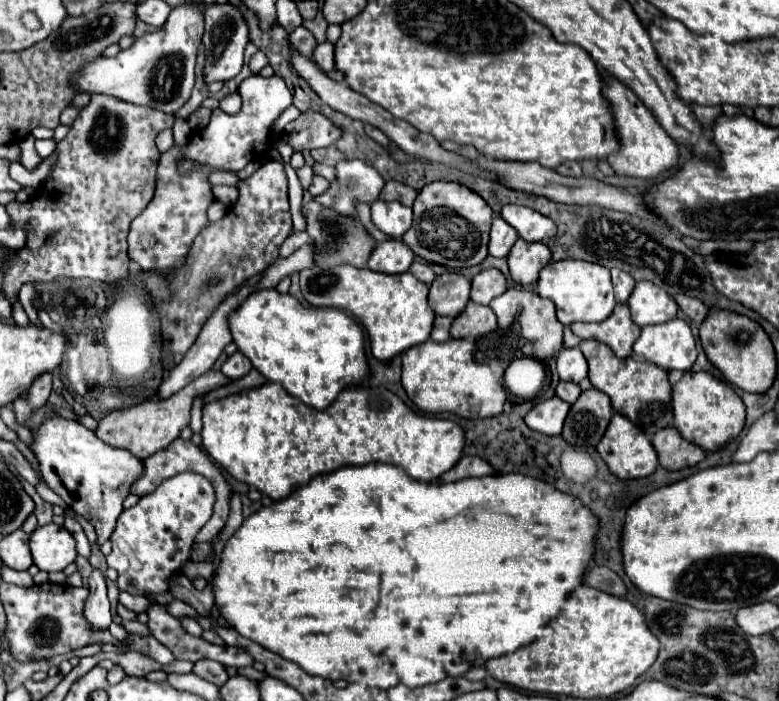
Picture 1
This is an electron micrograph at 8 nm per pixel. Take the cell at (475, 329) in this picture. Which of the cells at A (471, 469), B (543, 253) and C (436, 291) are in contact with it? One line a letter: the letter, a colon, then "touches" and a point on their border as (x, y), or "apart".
A: apart
B: apart
C: touches (463, 309)

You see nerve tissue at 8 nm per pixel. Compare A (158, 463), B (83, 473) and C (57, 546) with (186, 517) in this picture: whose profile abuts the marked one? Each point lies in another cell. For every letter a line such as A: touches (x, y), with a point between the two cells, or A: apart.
A: touches (199, 474)
B: touches (115, 524)
C: apart

